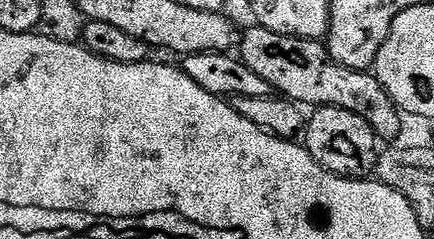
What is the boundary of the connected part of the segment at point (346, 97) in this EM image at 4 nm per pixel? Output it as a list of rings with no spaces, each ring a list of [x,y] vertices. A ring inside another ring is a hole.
[[[251,26],[244,36],[242,33],[237,52],[243,64],[253,70],[253,74],[265,78],[265,82],[269,82],[271,89],[280,97],[296,105],[311,104],[310,106],[320,108],[349,110],[349,114],[365,118],[375,131],[376,137],[383,142],[398,141],[395,139],[403,132],[404,117],[381,86],[379,79],[370,71],[358,72],[338,64],[327,52],[326,43],[302,40],[296,36],[286,36],[273,30]]]

